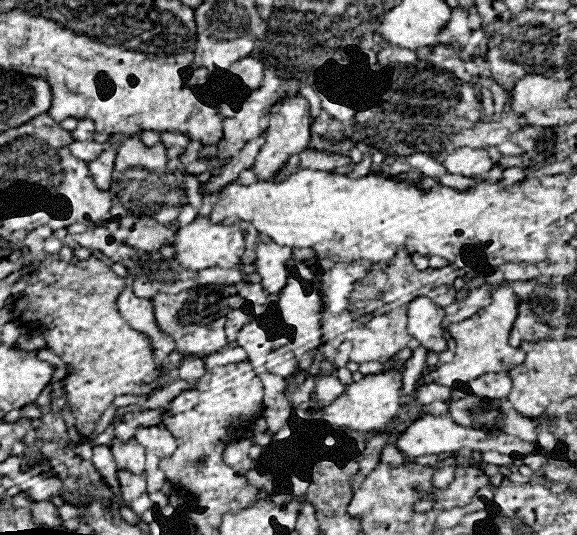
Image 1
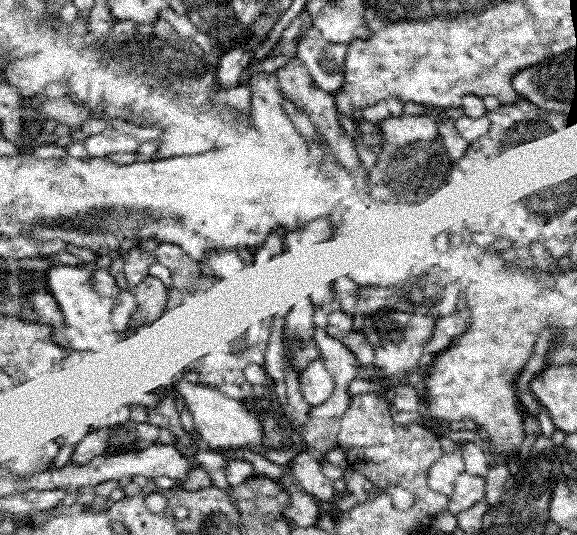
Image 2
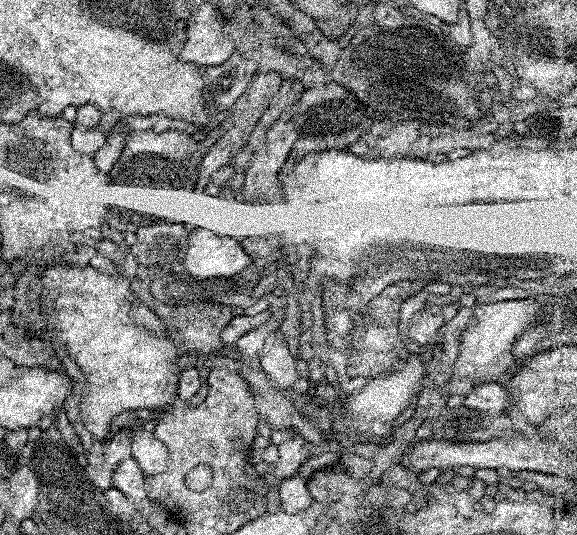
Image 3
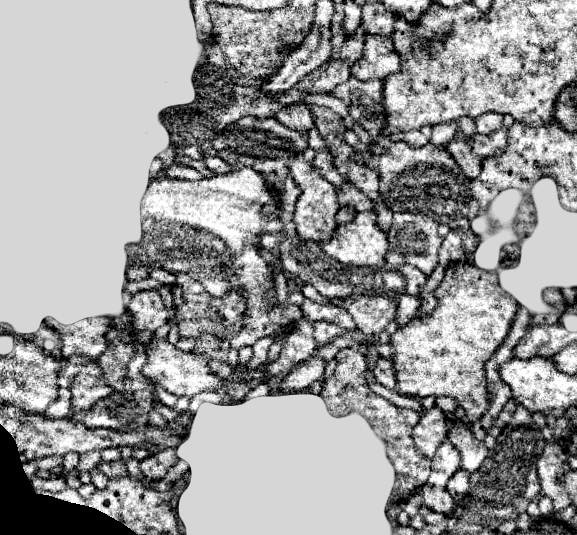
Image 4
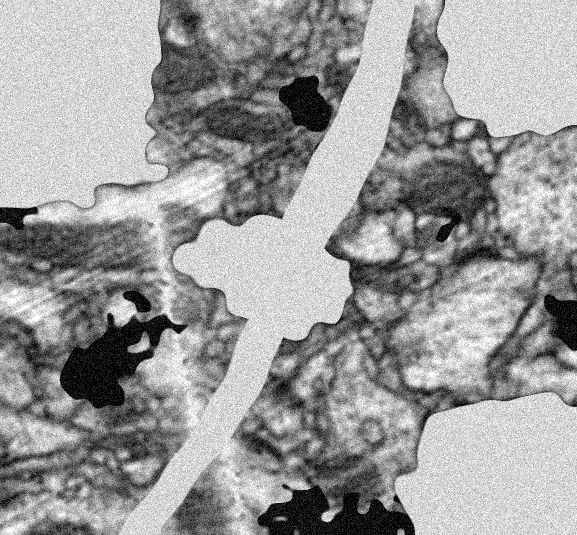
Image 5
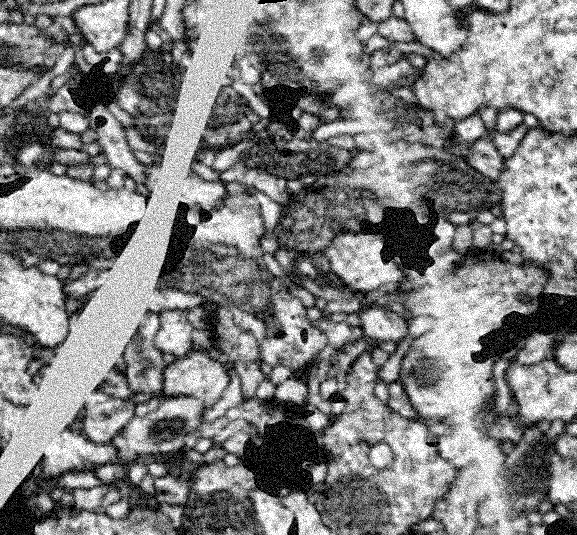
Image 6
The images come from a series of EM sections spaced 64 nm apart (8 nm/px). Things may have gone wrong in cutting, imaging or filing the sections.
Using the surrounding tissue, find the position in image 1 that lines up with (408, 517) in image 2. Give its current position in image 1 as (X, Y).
(193, 481)

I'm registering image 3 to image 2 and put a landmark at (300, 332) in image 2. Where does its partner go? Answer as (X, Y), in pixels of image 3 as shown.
(294, 319)

